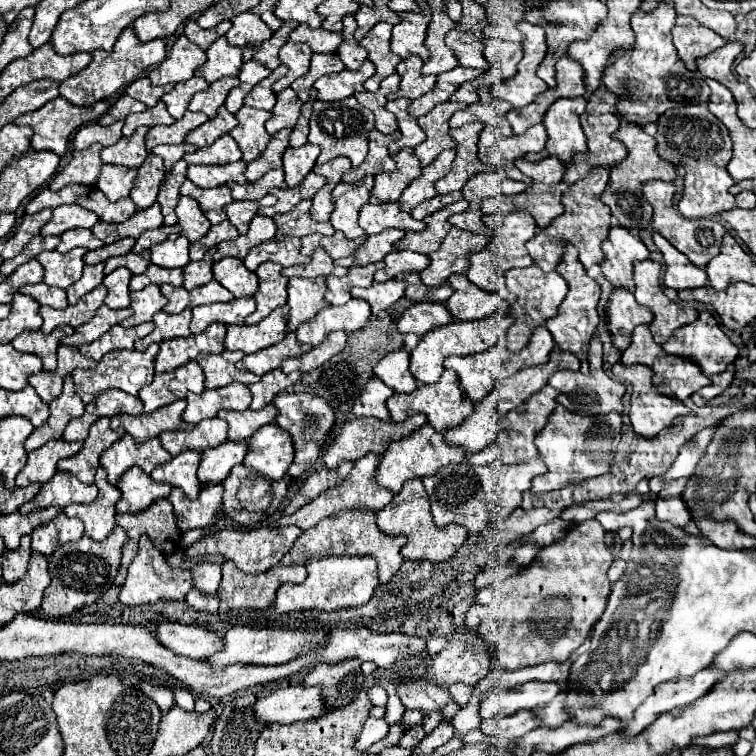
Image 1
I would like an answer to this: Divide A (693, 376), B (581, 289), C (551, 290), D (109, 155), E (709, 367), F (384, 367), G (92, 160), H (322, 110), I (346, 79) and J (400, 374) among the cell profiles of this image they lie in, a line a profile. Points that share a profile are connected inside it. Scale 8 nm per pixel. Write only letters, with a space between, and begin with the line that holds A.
A
B
C
D
E
F J
G
H
I

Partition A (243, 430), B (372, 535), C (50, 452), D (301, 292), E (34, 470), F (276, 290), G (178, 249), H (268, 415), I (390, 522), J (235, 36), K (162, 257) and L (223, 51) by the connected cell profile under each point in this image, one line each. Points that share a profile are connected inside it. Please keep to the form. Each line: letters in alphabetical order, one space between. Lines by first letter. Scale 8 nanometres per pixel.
A H
B
C E
D
F
G K
I
J
L

